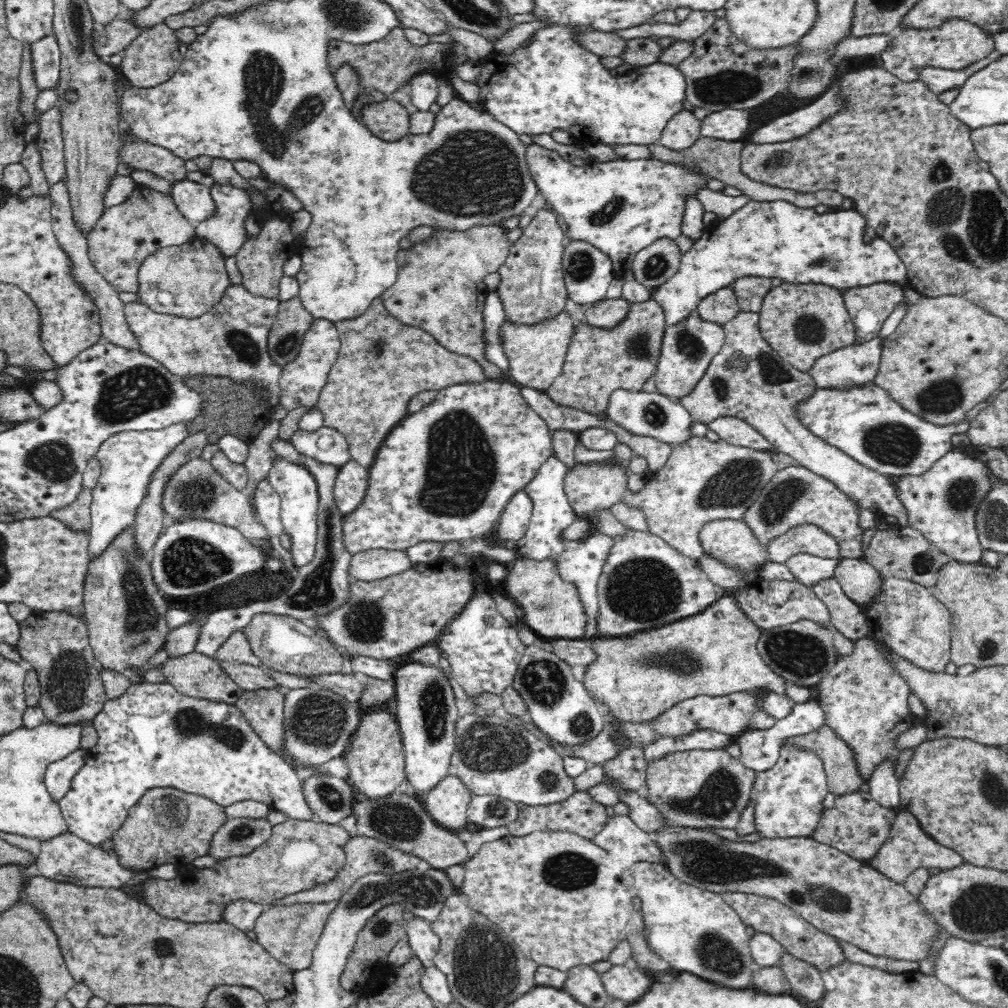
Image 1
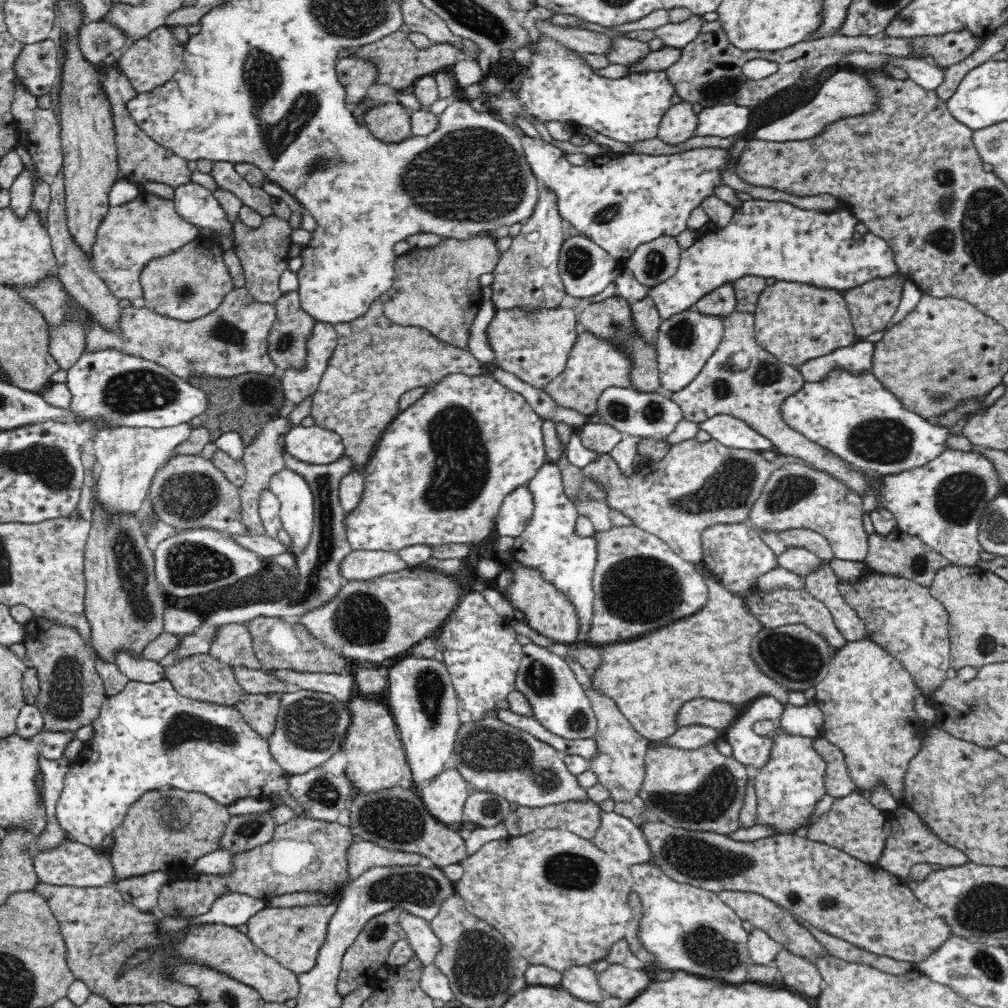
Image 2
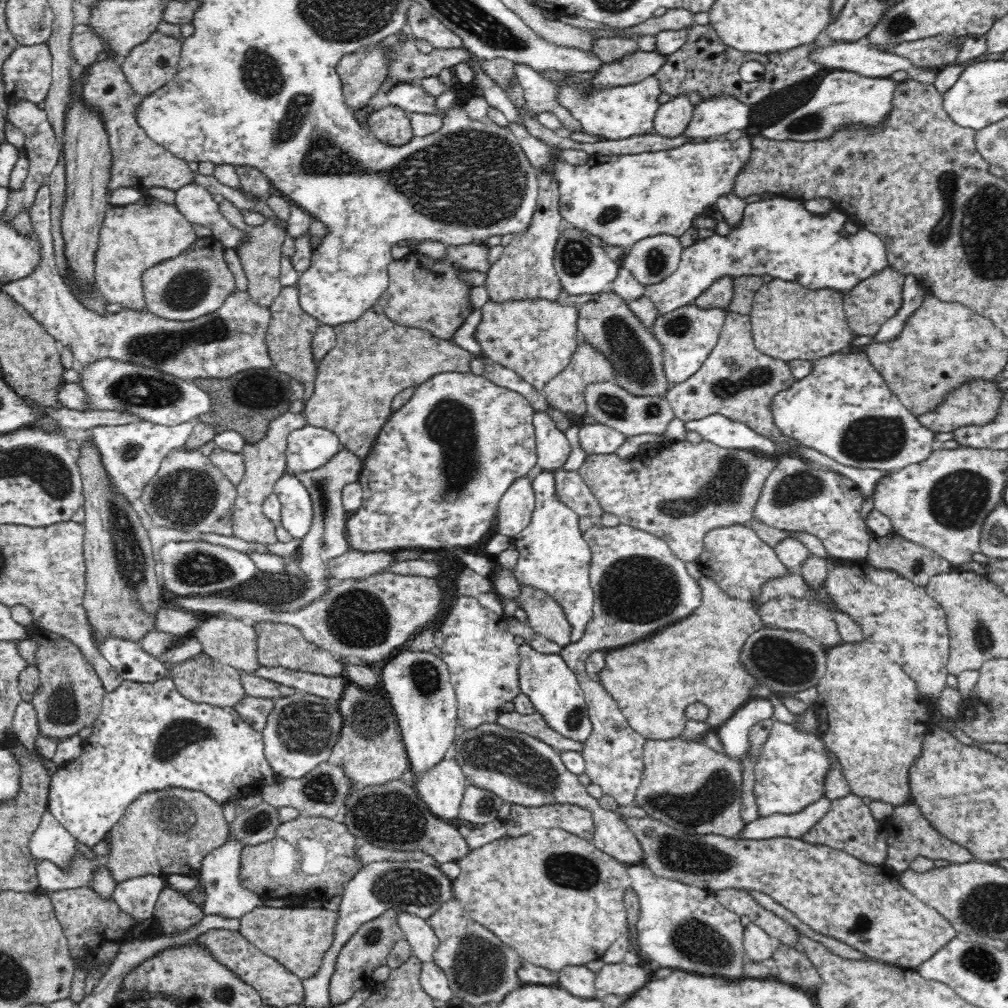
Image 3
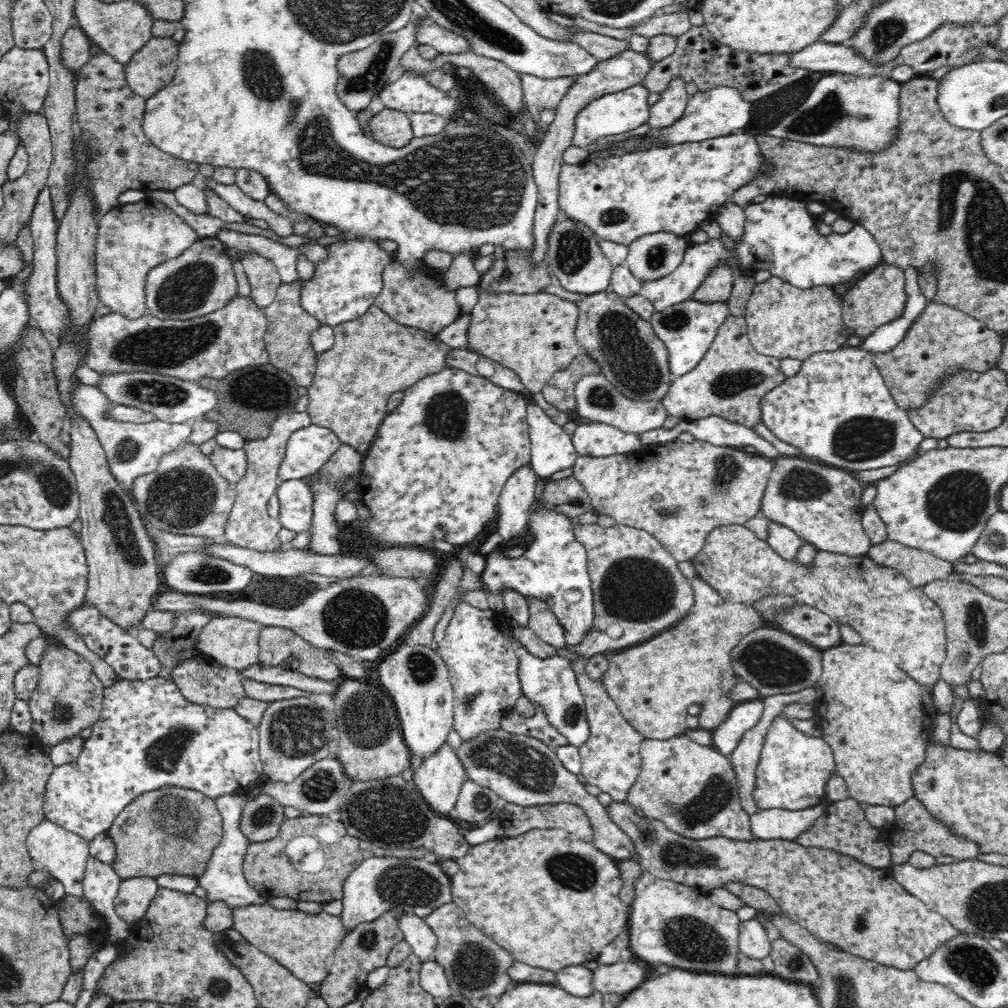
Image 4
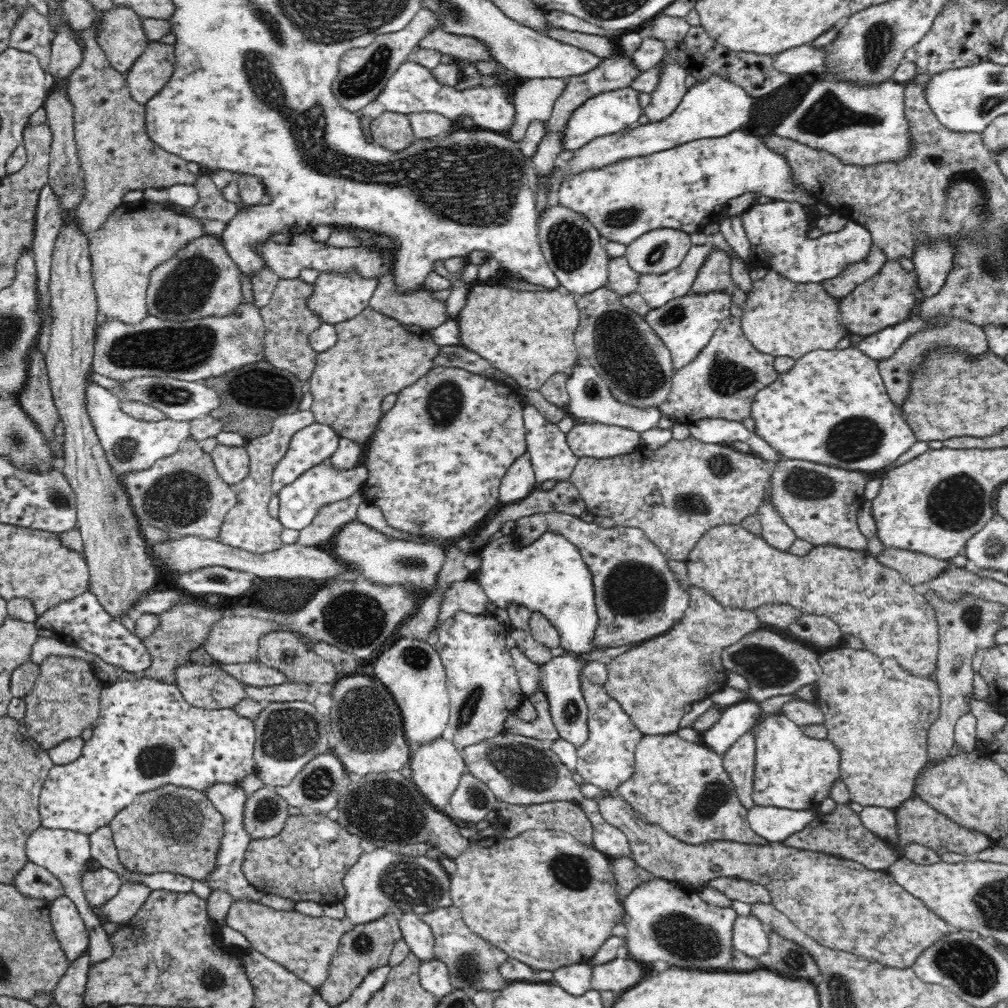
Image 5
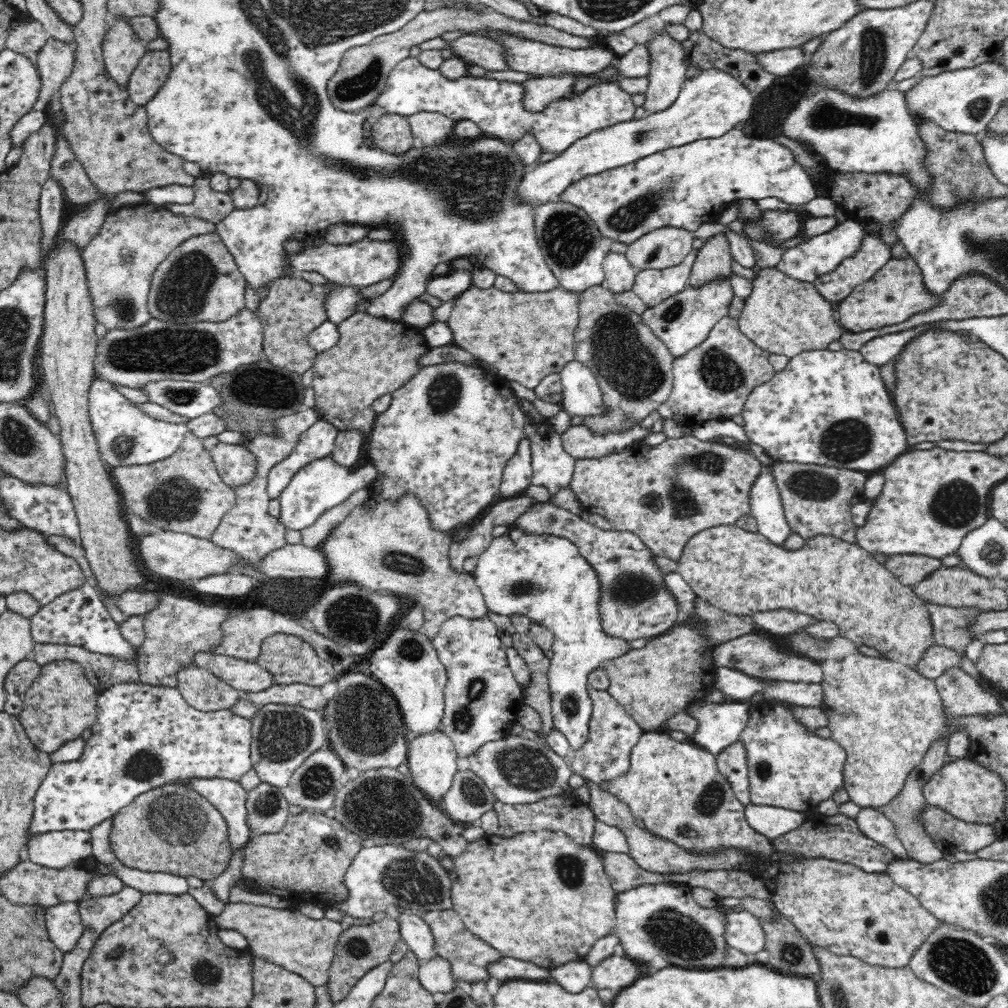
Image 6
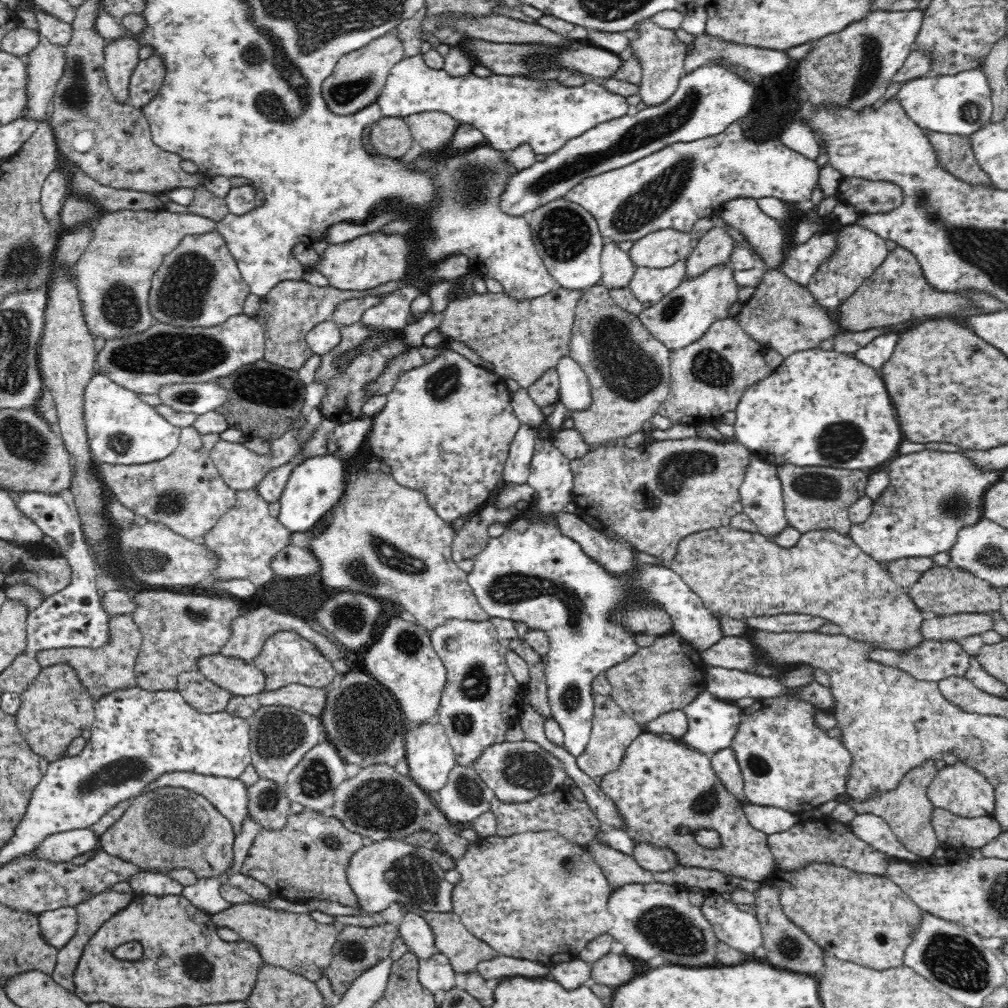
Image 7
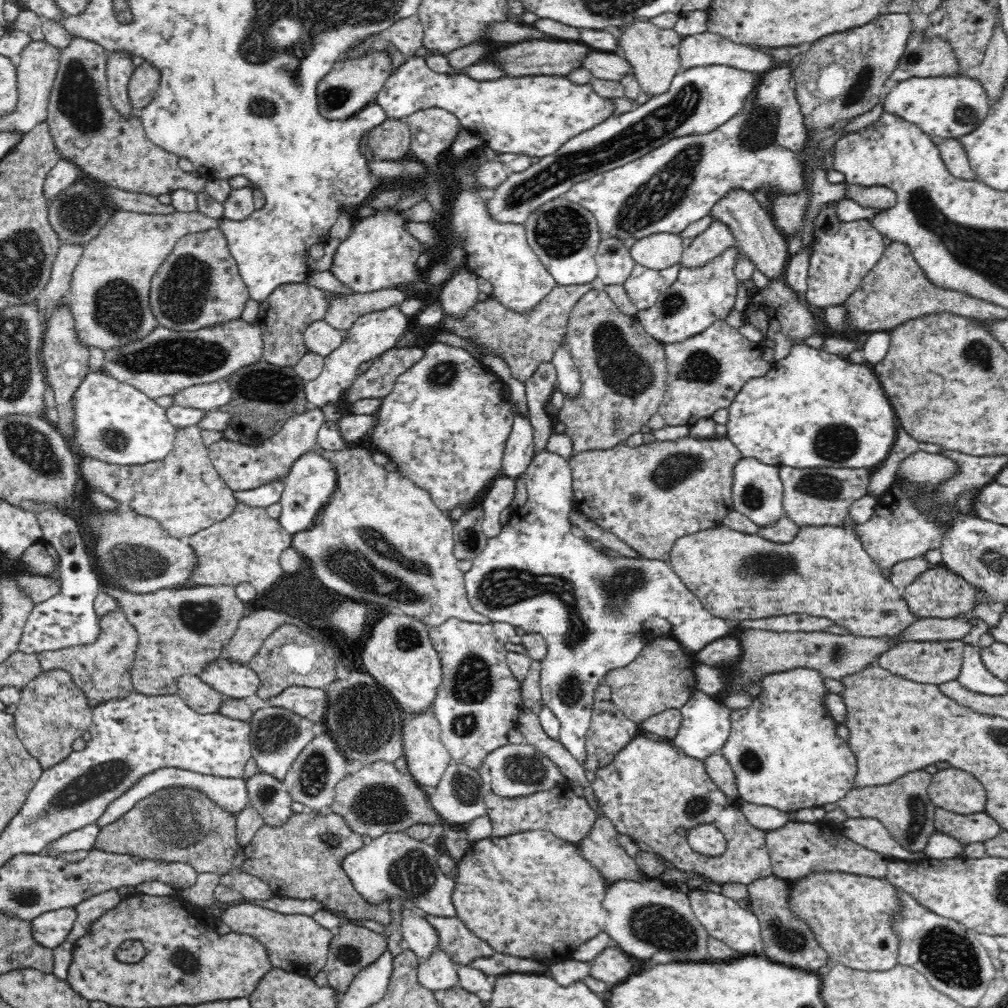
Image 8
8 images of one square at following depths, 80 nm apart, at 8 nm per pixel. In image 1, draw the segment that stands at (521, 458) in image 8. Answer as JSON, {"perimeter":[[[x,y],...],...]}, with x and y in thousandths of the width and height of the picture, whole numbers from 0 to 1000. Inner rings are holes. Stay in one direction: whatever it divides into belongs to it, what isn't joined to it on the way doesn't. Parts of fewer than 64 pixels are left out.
{"perimeter":[[[520,487],[510,491],[498,507],[494,517],[494,532],[501,538],[516,536],[522,527],[529,509],[529,498]]]}

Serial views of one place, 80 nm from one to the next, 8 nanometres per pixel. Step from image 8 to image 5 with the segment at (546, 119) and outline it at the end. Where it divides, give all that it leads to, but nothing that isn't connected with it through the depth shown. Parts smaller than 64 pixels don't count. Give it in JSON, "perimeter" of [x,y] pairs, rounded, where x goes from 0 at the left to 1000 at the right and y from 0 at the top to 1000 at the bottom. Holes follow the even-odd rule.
{"perimeter":[[[405,59],[397,64],[397,67],[384,79],[381,89],[373,97],[383,110],[399,112],[406,114],[415,111],[432,111],[445,117],[447,120],[454,122],[460,115],[466,115],[471,126],[490,131],[503,131],[510,121],[511,104],[510,99],[506,96],[505,90],[501,86],[479,82],[471,85],[469,88],[452,90],[450,86],[438,84],[427,72],[427,68],[415,63],[411,59]],[[621,86],[612,90],[597,91],[581,99],[575,107],[568,111],[566,118],[563,120],[561,129],[560,148],[572,150],[579,147],[581,143],[585,143],[590,137],[631,126],[634,117],[639,114],[638,107],[635,106],[635,100],[633,100],[636,92],[627,86]]]}

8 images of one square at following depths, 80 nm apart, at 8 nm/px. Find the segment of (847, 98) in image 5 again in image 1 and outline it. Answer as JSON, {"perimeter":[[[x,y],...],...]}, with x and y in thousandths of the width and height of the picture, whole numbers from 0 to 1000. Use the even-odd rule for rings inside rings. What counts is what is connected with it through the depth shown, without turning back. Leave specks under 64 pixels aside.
{"perimeter":[[[833,78],[803,104],[796,106],[796,109],[789,109],[780,112],[764,123],[756,125],[749,129],[745,135],[746,143],[770,143],[772,141],[781,141],[787,137],[792,137],[808,129],[815,119],[831,111],[833,100],[831,100],[831,91],[833,91]]]}

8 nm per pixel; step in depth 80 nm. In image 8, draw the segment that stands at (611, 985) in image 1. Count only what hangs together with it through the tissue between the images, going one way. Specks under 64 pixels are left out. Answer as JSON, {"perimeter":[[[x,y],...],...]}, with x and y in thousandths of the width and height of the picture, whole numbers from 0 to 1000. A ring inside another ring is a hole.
{"perimeter":[[[605,938],[585,956],[587,970],[603,974],[603,976],[615,976],[627,966],[628,958],[625,954],[625,948],[619,943]]]}

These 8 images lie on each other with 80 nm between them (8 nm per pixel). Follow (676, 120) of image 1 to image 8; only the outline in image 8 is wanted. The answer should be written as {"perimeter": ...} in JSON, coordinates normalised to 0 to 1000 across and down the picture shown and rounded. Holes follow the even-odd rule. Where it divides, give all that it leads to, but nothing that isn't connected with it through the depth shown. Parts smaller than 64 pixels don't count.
{"perimeter":[[[629,19],[623,27],[612,31],[618,56],[627,64],[635,89],[646,98],[662,92],[667,78],[677,69],[675,62],[675,35],[669,29],[657,29],[644,20]]]}

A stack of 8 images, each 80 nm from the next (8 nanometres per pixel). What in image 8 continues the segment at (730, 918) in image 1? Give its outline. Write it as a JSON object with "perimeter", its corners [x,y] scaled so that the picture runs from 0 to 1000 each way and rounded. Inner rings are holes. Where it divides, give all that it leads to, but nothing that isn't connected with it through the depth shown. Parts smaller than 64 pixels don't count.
{"perimeter":[[[655,871],[605,875],[598,900],[603,907],[600,923],[615,937],[616,942],[625,948],[627,966],[633,966],[641,962],[641,958],[646,958],[647,948],[655,944],[655,940],[663,940],[665,944],[673,942],[677,946],[677,954],[706,952],[702,944],[702,932],[705,929],[690,911],[682,885],[672,883],[666,876],[659,876]]]}

